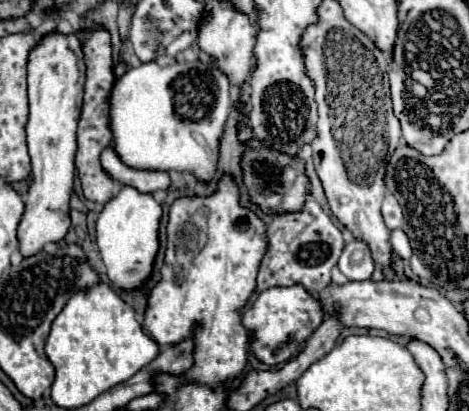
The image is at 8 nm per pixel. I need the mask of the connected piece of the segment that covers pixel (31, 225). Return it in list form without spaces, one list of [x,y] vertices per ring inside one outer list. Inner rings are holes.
[[[57,31],[47,33],[37,41],[37,45],[29,51],[27,61],[27,85],[29,85],[29,121],[27,121],[27,145],[31,155],[31,185],[29,185],[29,197],[25,203],[25,213],[17,229],[17,237],[21,241],[21,253],[23,257],[39,253],[45,243],[59,243],[69,225],[69,197],[75,183],[75,151],[77,151],[77,121],[81,115],[83,105],[83,85],[85,85],[85,61],[83,53],[75,51],[81,49],[81,41],[75,33],[63,35]]]

